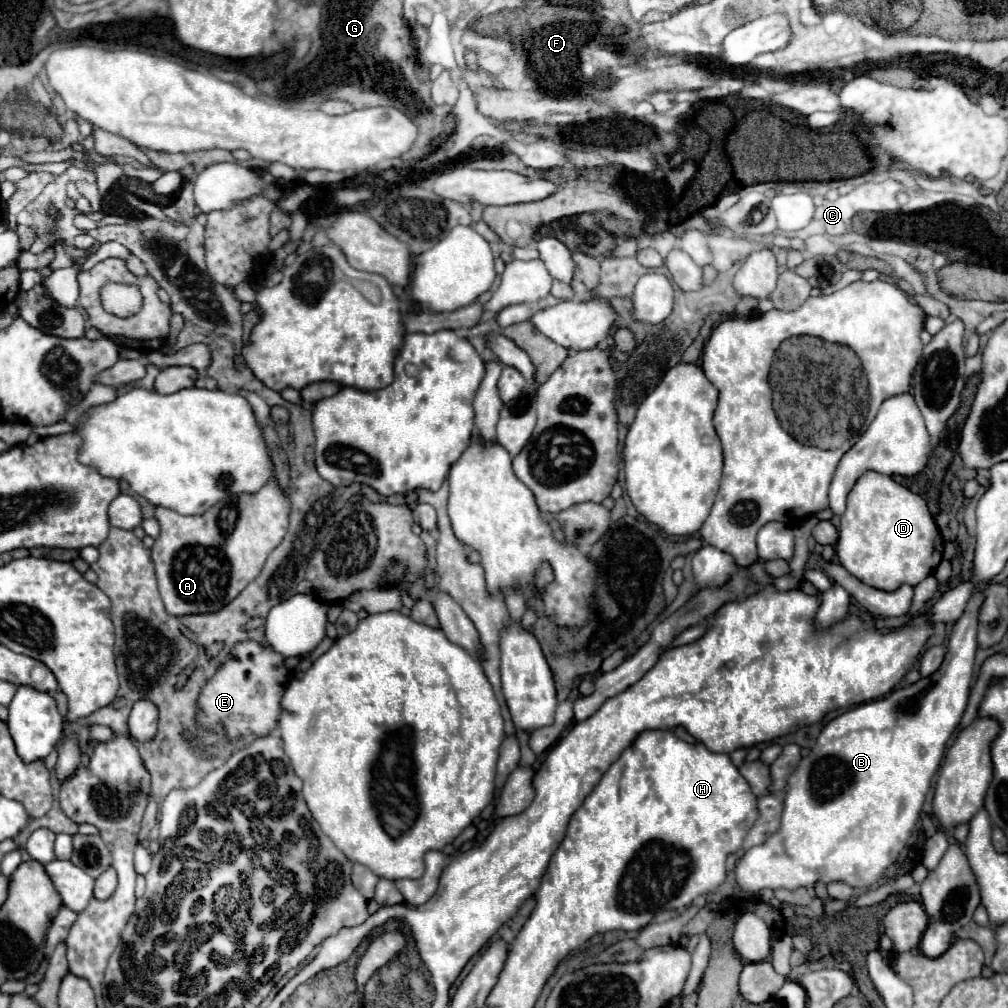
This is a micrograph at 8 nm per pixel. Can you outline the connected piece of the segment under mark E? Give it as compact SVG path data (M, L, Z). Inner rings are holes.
M240 642L230 652L228 660L220 666L214 678L202 688L198 696L198 720L216 732L224 732L228 738L246 736L248 740L268 736L282 712L280 698L288 686L288 672L284 658L270 646L258 642Z

